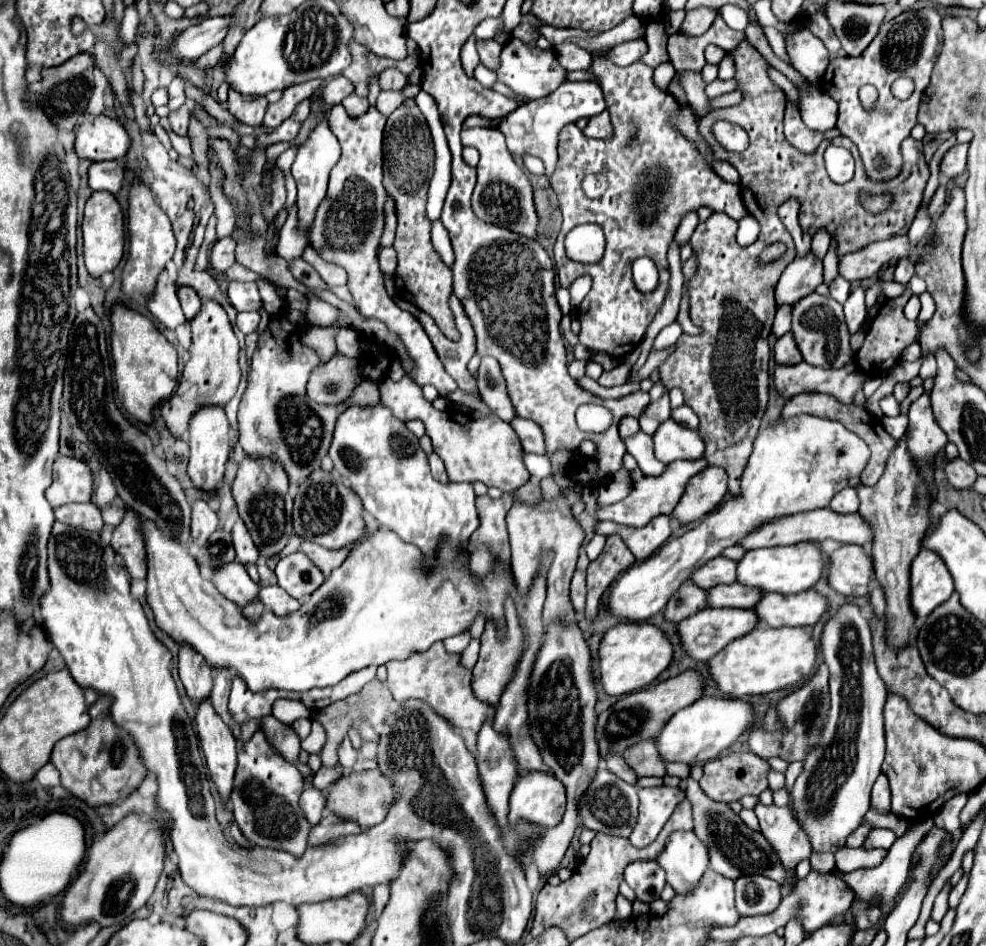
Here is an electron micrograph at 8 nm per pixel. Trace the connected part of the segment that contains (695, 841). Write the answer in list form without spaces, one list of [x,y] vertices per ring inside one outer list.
[[[675,832],[667,838],[657,862],[665,870],[673,890],[677,894],[687,894],[699,884],[699,878],[709,868],[709,852],[693,832]]]

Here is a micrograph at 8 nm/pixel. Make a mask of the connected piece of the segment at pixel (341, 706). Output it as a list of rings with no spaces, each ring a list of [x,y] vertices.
[[[375,678],[373,682],[369,682],[361,692],[357,694],[351,694],[347,696],[345,700],[337,700],[335,704],[331,704],[329,708],[323,708],[323,712],[313,712],[313,718],[321,722],[323,728],[327,730],[327,740],[325,748],[321,750],[321,760],[323,760],[323,766],[335,766],[337,764],[337,746],[341,744],[343,738],[347,736],[351,724],[359,718],[367,720],[371,726],[381,726],[383,720],[385,720],[385,714],[387,714],[387,708],[391,704],[391,692],[389,688],[385,686],[383,680]]]

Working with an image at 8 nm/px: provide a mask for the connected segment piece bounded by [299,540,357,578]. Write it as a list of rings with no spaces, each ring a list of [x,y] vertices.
[[[301,542],[301,552],[305,552],[317,566],[319,566],[319,570],[323,572],[323,576],[327,578],[327,576],[331,576],[331,572],[335,570],[335,568],[339,568],[341,564],[343,564],[343,560],[349,556],[349,552],[351,552],[351,548],[355,546],[357,542],[351,542],[351,544],[347,544],[347,548],[339,548],[339,550],[327,550],[327,548],[323,548],[323,546],[319,546],[319,544],[313,544],[313,542]]]

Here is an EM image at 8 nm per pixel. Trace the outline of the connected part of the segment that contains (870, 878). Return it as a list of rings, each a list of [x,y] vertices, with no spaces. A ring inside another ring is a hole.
[[[931,818],[921,820],[921,822],[911,822],[911,826],[907,828],[907,832],[895,840],[893,848],[889,850],[889,856],[881,862],[881,866],[877,866],[877,868],[861,868],[861,870],[845,874],[845,880],[855,890],[857,898],[861,898],[861,900],[873,900],[873,898],[877,898],[879,900],[879,910],[883,912],[883,918],[889,914],[893,900],[899,896],[899,892],[901,892],[901,888],[903,888],[903,884],[907,880],[911,856],[913,856],[917,844],[923,840],[923,836],[929,832],[931,826],[933,826]]]

